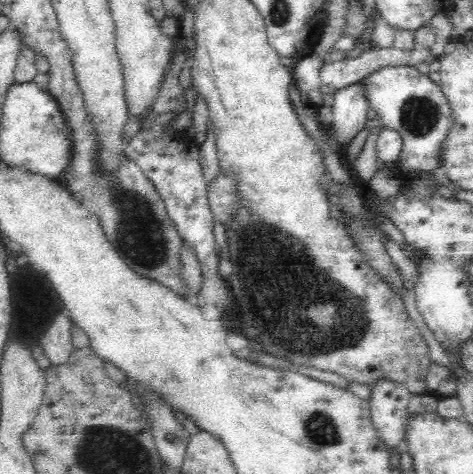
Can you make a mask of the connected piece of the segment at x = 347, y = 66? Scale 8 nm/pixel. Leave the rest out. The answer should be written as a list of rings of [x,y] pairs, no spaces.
[[[416,44],[407,49],[398,48],[396,45],[388,48],[378,47],[356,58],[324,63],[319,78],[324,90],[338,93],[356,85],[358,80],[376,67],[396,63],[418,64],[432,53],[432,48],[433,45],[422,47]]]

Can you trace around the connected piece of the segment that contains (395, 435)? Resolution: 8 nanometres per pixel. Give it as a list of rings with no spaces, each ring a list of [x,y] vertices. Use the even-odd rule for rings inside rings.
[[[388,381],[376,386],[372,391],[370,400],[372,420],[387,440],[389,449],[399,445],[404,436],[402,427],[405,410],[412,395],[407,388]]]

